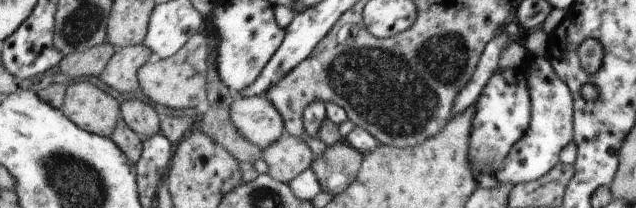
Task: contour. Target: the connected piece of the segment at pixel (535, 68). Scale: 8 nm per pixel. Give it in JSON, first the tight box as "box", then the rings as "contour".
{"box":[474,53,572,188],"contour":[[[528,53],[520,63],[526,76],[527,89],[531,99],[529,127],[522,138],[514,143],[513,149],[506,155],[504,166],[491,174],[477,172],[474,176],[479,188],[492,188],[504,183],[512,186],[539,179],[557,162],[560,149],[572,139],[572,99],[567,86],[554,74],[548,56],[535,56]]]}

